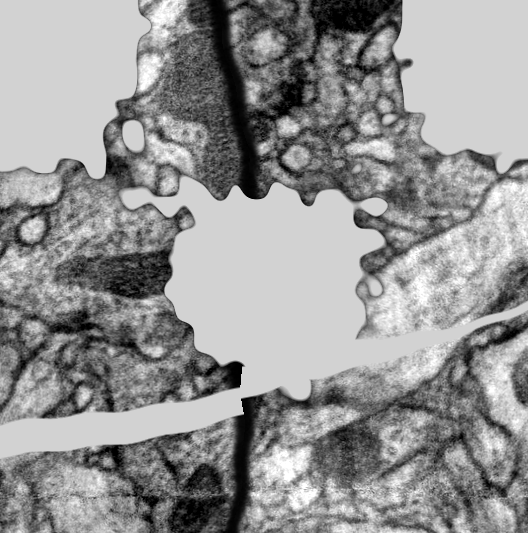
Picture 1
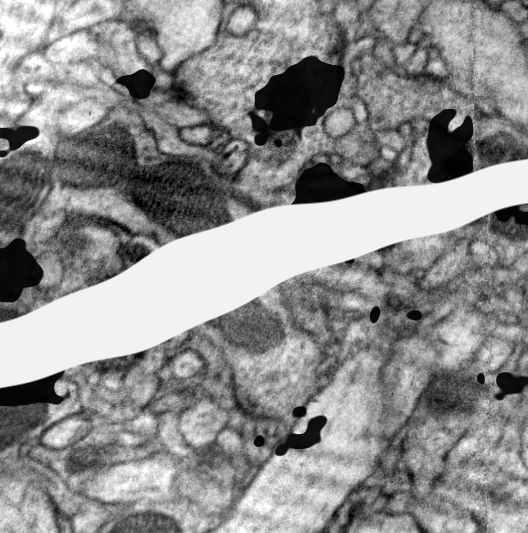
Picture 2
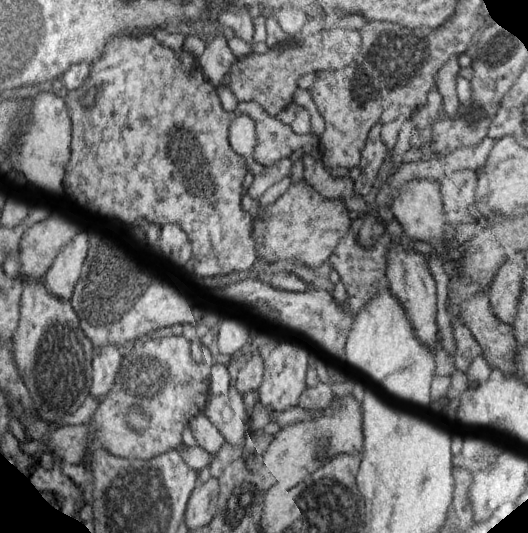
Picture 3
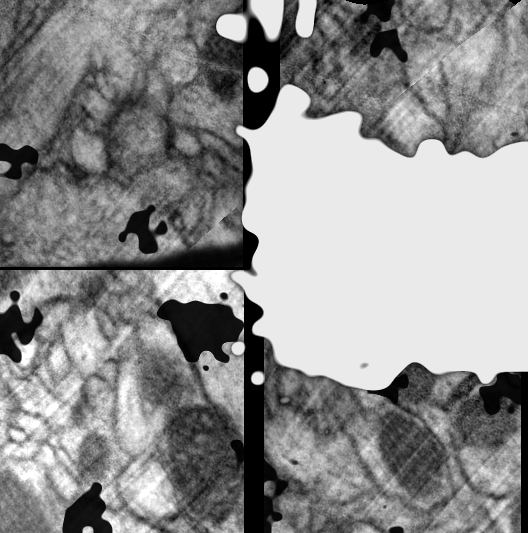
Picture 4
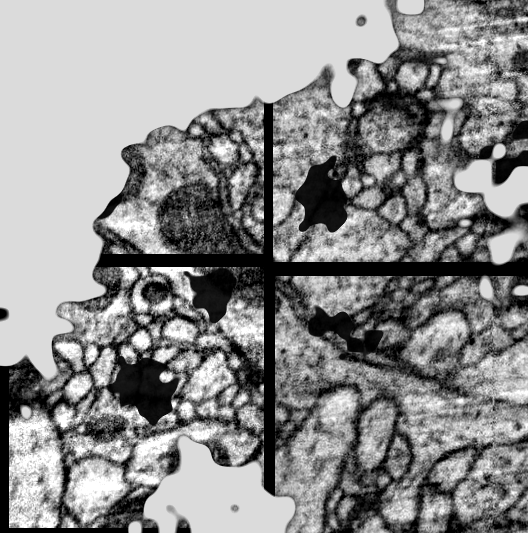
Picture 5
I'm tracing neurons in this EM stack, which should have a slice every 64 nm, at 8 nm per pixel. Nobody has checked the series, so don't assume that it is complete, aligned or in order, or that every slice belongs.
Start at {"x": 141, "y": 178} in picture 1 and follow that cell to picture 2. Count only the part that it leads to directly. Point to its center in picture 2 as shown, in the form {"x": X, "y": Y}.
{"x": 184, "y": 117}

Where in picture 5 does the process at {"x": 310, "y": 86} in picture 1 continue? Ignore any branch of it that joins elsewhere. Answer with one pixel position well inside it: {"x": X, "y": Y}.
{"x": 102, "y": 371}

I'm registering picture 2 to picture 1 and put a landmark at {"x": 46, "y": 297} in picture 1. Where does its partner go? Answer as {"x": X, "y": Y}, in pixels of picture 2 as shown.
{"x": 313, "y": 26}

